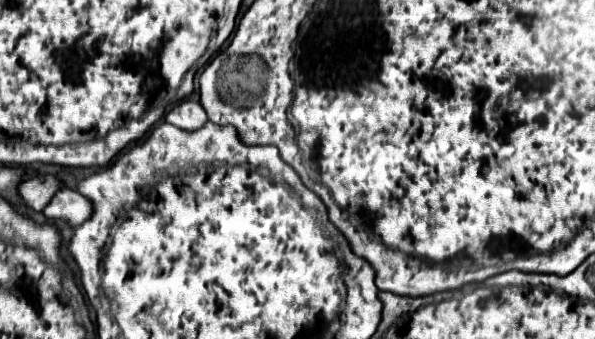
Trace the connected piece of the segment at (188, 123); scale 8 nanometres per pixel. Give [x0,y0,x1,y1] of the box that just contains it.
[166,101,208,131]

